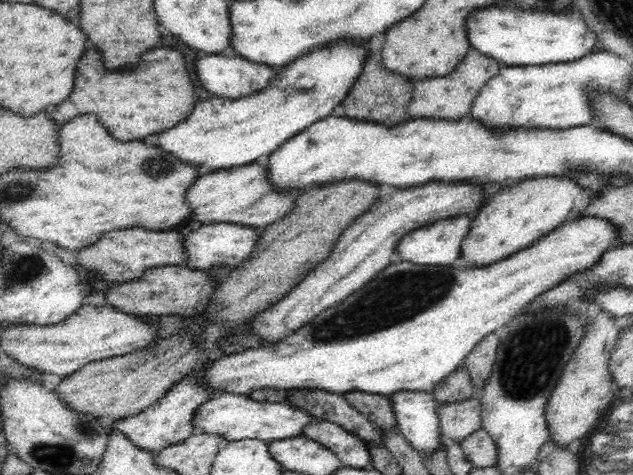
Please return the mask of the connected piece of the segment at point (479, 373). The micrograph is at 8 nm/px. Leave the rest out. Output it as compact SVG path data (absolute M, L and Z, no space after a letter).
M496 332L490 333L475 345L463 362L469 376L471 376L471 382L473 382L477 396L482 393L485 383L492 375L499 344L499 335Z

